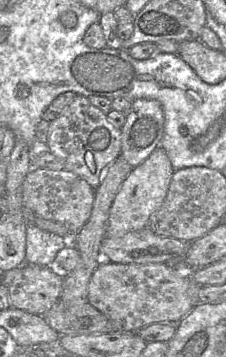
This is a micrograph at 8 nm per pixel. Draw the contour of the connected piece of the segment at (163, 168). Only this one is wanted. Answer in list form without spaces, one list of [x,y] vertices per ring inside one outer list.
[[[156,148],[143,162],[134,167],[121,184],[110,208],[106,237],[121,237],[148,227],[152,215],[163,203],[174,169],[163,148]]]

